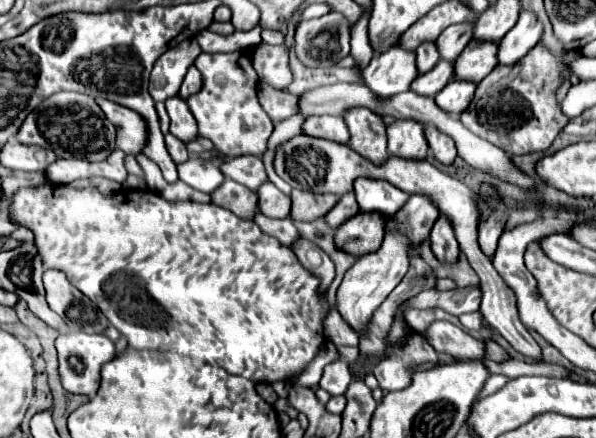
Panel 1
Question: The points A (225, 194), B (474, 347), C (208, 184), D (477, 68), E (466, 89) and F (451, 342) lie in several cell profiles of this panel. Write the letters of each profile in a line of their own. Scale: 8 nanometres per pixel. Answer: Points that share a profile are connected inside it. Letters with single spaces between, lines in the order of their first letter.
A
B F
C
D
E

